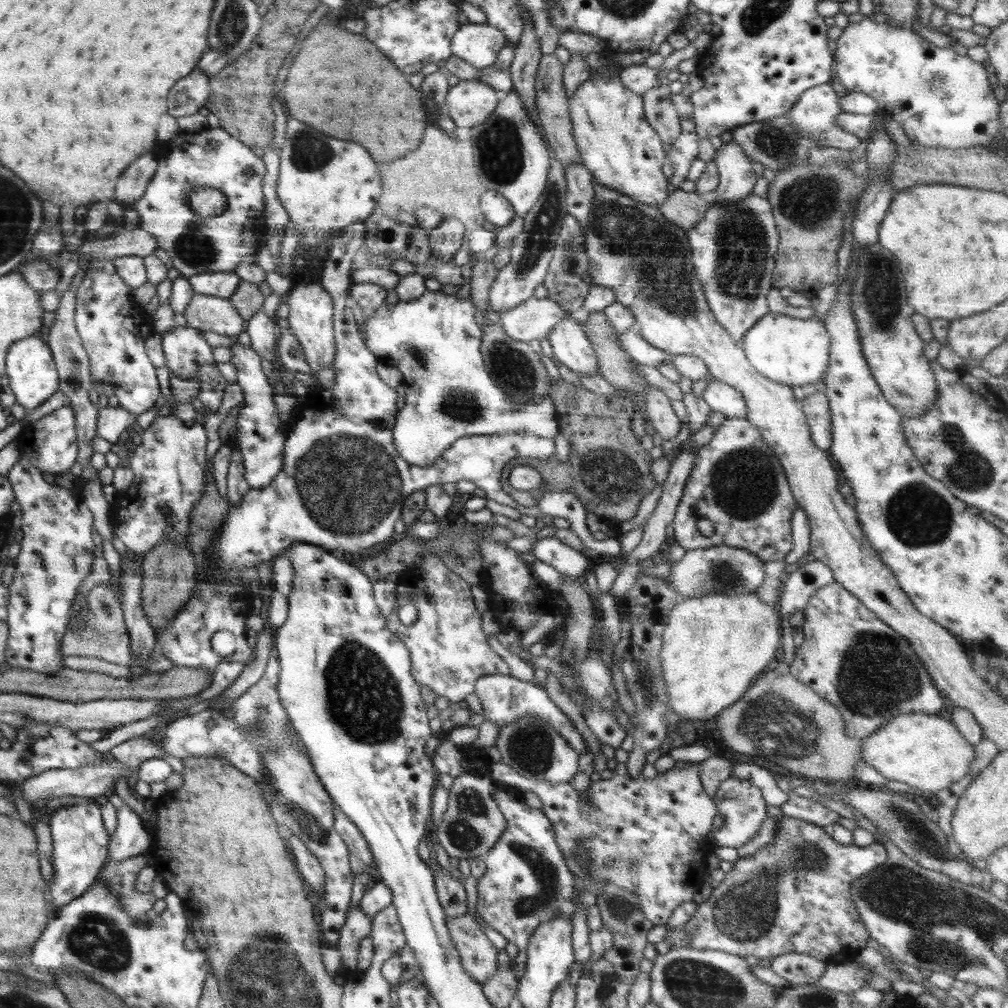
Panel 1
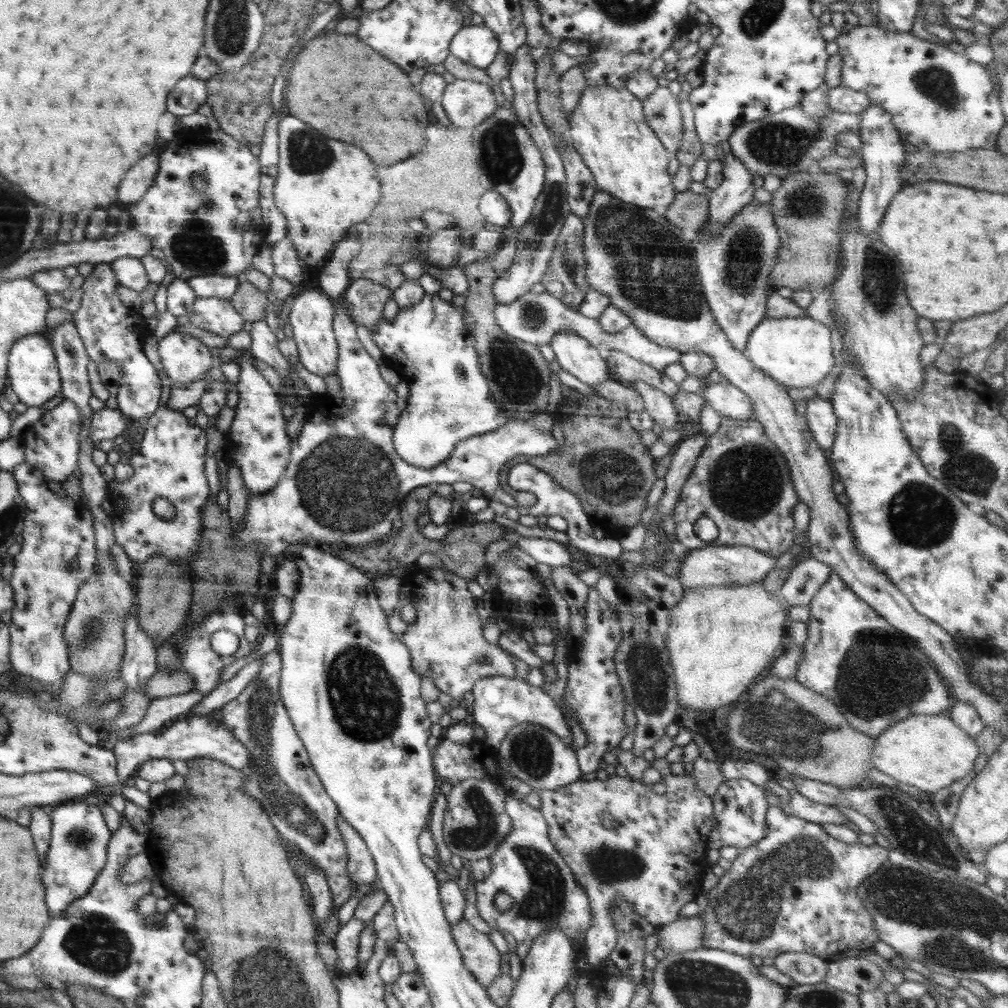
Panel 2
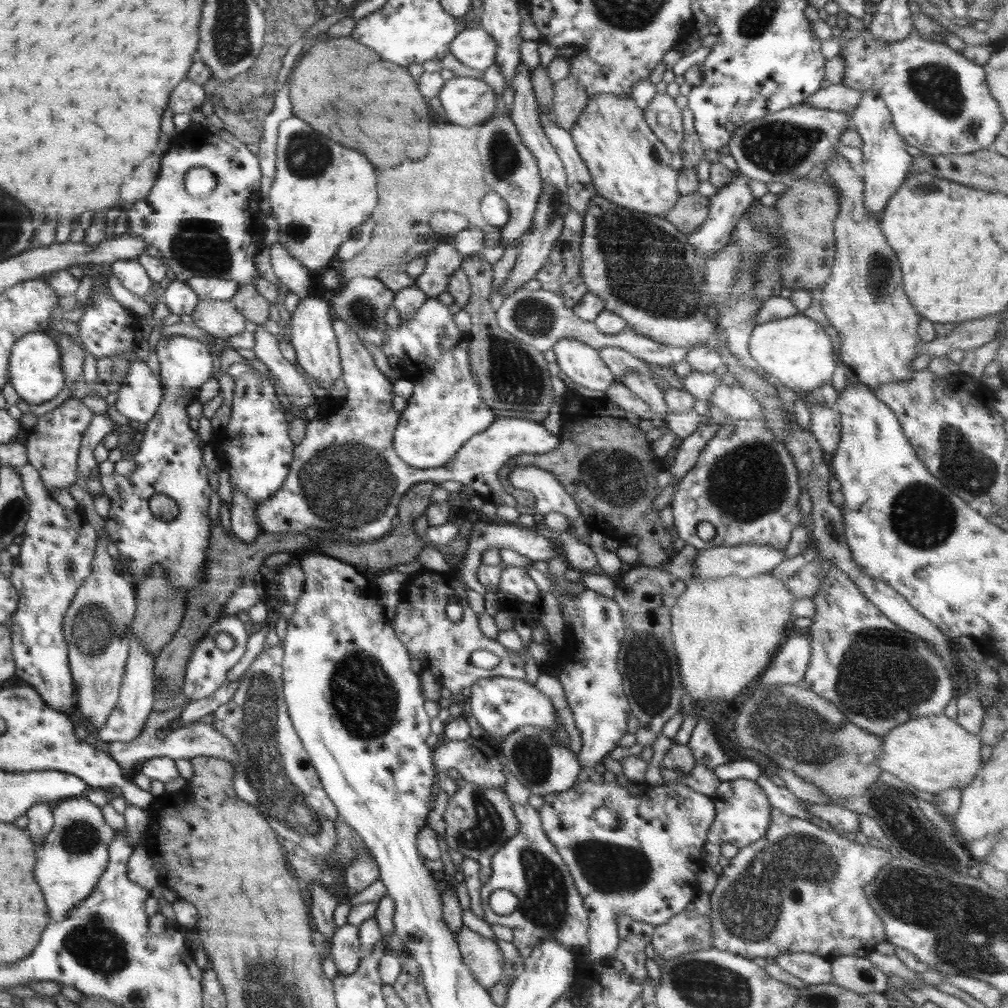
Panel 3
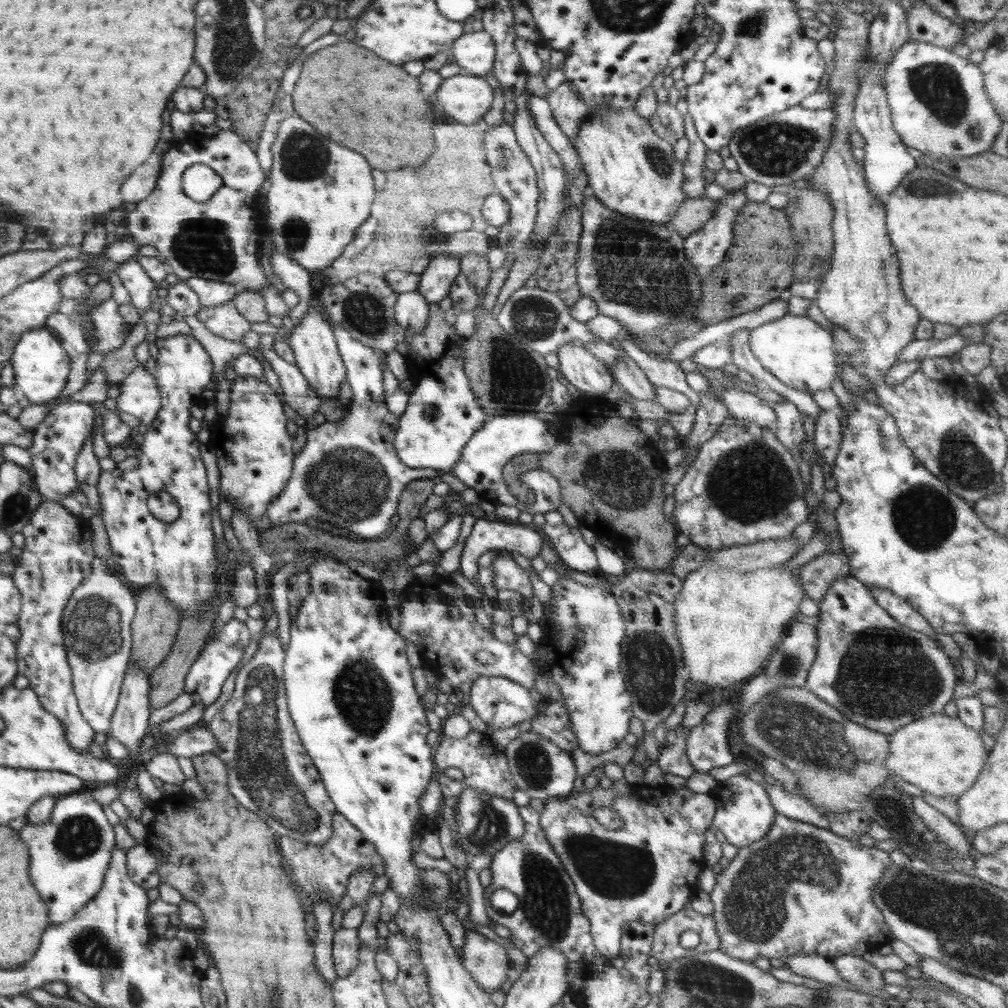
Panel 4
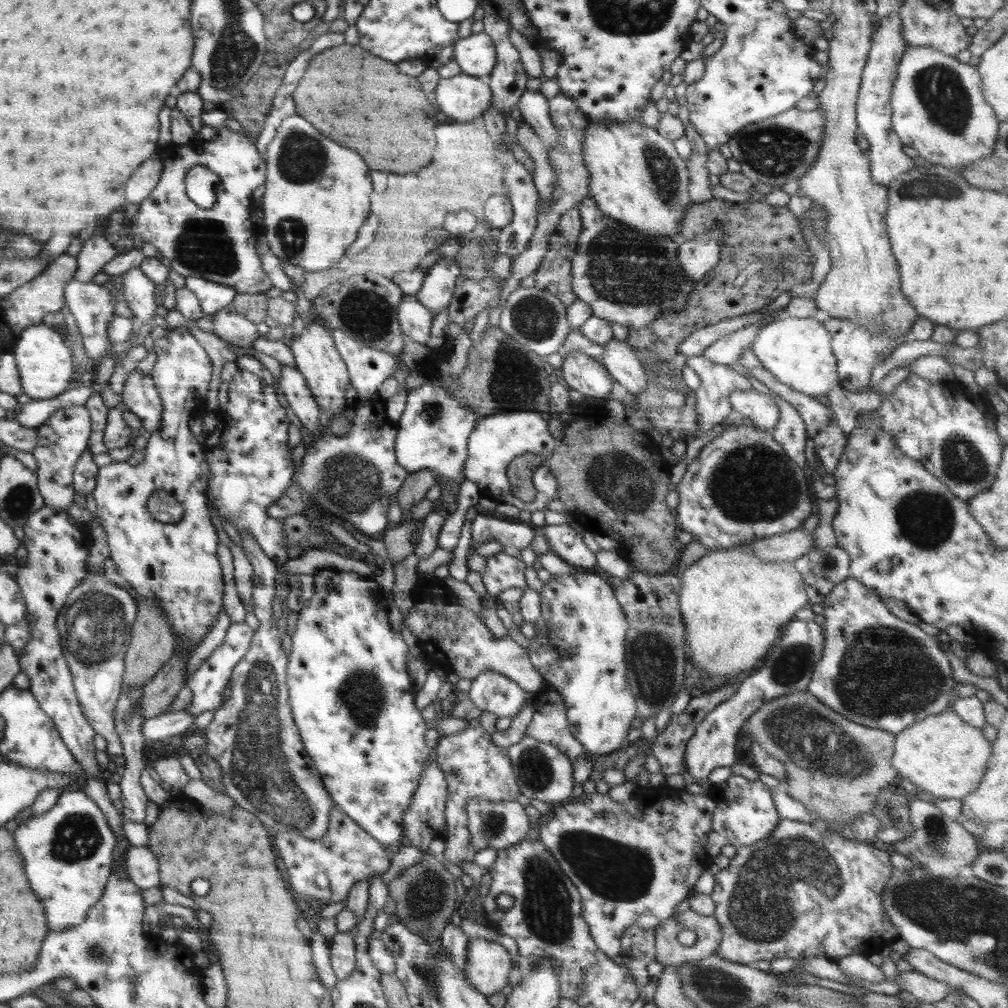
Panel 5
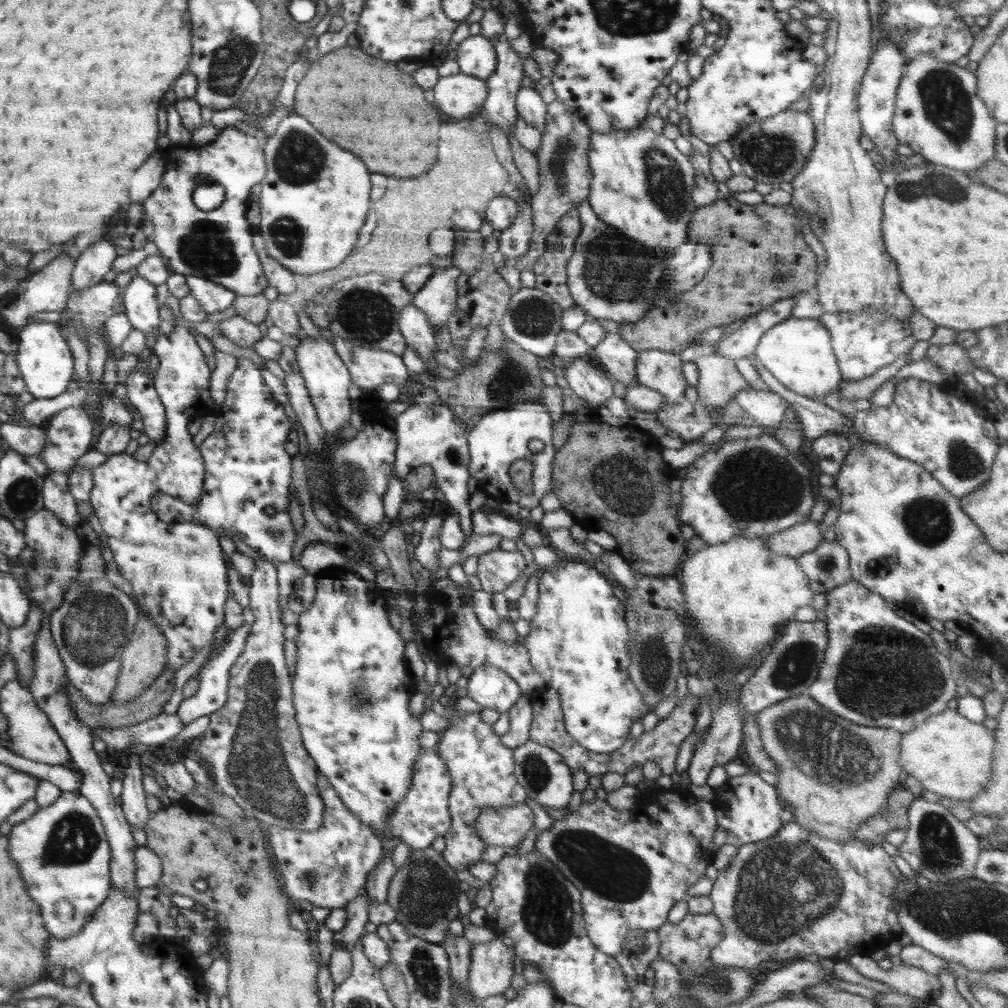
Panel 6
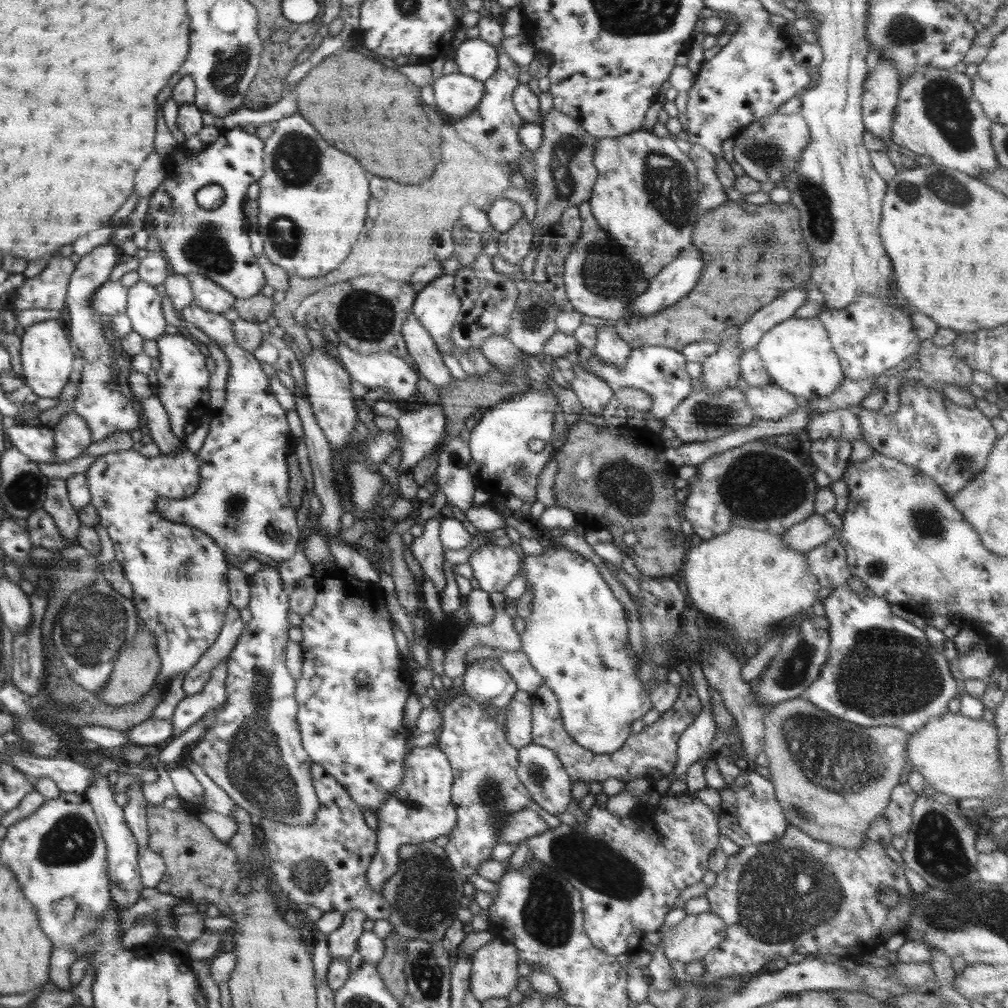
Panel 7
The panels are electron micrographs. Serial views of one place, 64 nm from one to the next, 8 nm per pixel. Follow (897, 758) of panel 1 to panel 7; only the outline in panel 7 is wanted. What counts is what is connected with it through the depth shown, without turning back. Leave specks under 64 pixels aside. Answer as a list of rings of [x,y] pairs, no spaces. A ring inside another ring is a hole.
[[[948,712],[935,717],[911,734],[906,742],[906,766],[907,771],[917,770],[922,774],[925,786],[955,799],[984,799],[1005,788],[997,729],[982,719],[972,720],[961,713]]]

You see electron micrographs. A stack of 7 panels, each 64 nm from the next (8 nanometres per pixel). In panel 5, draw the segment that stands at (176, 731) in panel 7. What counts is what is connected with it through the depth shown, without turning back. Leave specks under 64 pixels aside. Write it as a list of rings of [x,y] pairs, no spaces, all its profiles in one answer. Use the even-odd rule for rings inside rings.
[[[231,623],[225,634],[225,639],[211,655],[203,660],[202,664],[185,680],[187,688],[192,692],[192,702],[185,712],[190,715],[200,715],[206,711],[217,710],[222,704],[222,693],[230,681],[233,668],[244,658],[248,647],[251,646],[252,637],[255,632],[243,623]]]

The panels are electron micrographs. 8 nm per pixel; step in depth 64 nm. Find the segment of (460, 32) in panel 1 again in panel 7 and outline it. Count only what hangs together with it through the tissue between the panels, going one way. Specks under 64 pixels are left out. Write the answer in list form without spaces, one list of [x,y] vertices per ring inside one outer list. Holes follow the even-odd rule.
[[[479,37],[465,39],[454,51],[453,57],[459,72],[486,82],[498,70],[497,50]]]

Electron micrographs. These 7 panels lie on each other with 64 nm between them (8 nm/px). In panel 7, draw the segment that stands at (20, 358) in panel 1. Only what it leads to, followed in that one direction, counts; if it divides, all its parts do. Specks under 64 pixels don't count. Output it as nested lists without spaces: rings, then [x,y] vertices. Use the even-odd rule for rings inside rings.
[[[56,319],[45,320],[19,331],[19,335],[22,338],[20,355],[25,383],[39,397],[57,398],[62,388],[68,384],[68,376],[72,372],[74,362],[74,354],[68,336],[64,334],[64,328],[56,322]]]

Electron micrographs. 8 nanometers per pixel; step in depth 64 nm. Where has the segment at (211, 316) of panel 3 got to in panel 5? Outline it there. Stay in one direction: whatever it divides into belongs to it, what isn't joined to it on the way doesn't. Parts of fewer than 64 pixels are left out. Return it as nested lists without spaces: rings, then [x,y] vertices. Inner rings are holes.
[[[228,306],[210,315],[215,316],[212,331],[218,334],[220,339],[235,346],[250,348],[260,335],[255,323],[250,322],[241,314],[232,312]]]

